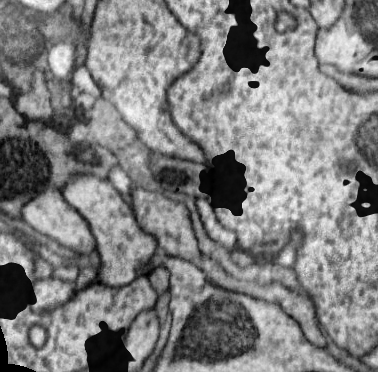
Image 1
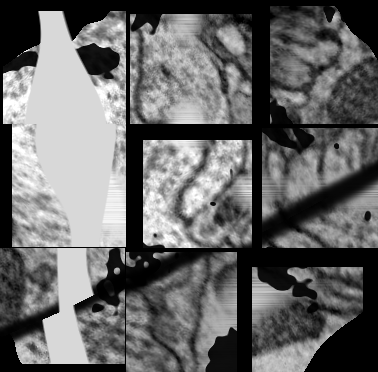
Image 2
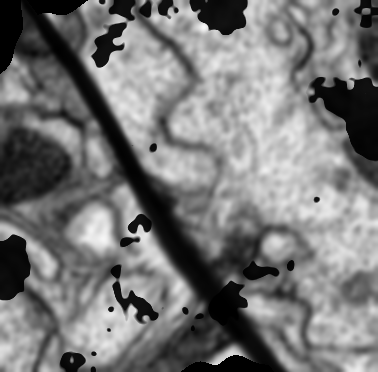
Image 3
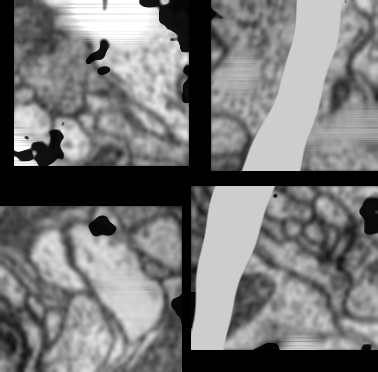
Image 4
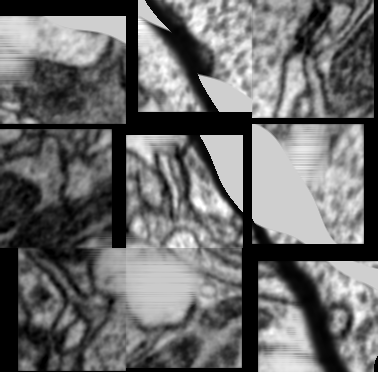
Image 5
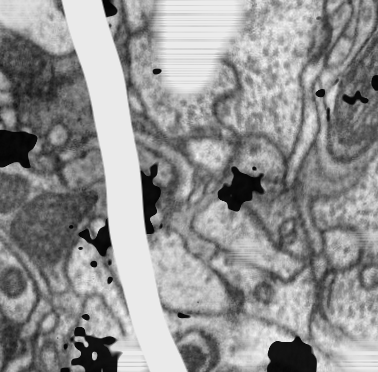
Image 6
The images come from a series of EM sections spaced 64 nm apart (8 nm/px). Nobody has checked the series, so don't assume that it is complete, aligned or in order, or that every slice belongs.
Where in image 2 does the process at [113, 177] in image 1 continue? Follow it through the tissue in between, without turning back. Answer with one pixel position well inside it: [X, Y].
[275, 165]

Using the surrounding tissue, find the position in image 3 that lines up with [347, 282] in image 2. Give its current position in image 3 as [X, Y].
[118, 358]

